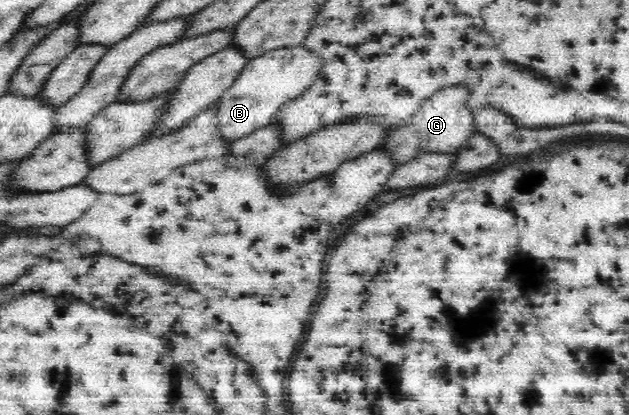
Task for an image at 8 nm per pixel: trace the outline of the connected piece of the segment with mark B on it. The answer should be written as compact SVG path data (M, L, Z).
M303 45L274 49L255 56L215 104L217 134L233 141L269 125L283 105L297 99L313 85L321 67L323 58Z

